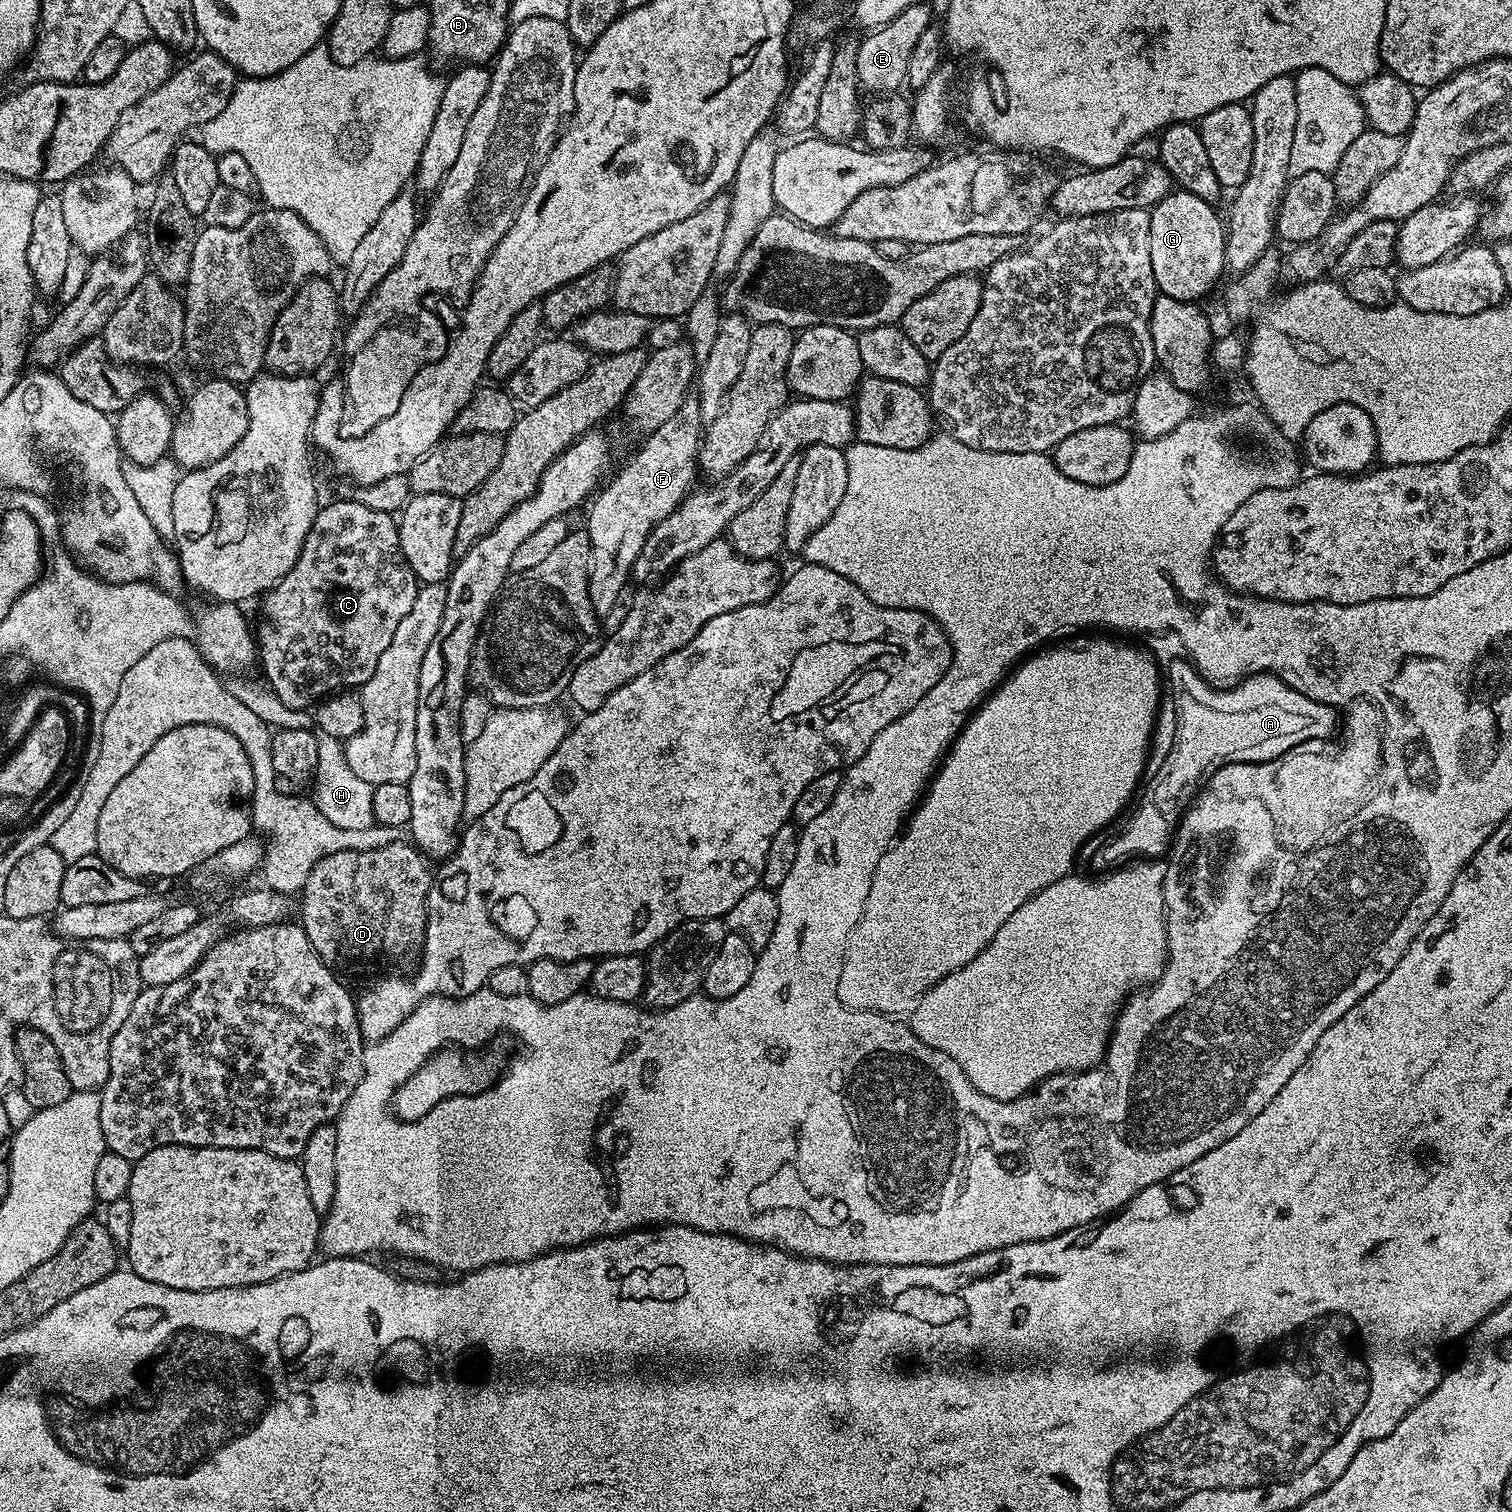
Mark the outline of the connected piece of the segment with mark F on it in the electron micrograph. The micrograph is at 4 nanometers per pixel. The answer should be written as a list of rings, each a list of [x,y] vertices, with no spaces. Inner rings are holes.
[[[688,394],[658,430],[647,433],[645,440],[648,441],[633,454],[632,461],[595,493],[586,531],[592,551],[588,593],[597,617],[604,617],[619,592],[629,583],[632,567],[654,526],[666,519],[693,487],[692,479],[698,476],[701,439],[700,397]]]

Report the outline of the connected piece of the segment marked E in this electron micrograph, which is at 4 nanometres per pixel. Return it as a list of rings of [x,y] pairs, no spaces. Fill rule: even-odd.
[[[917,2],[898,18],[886,22],[886,26],[869,31],[868,36],[856,48],[856,64],[854,64],[855,76],[859,87],[864,88],[869,94],[891,93],[899,89],[899,84],[906,81],[906,62],[910,58],[910,53],[914,50],[914,45],[918,43],[918,38],[922,30],[926,30],[928,25],[933,23],[932,8],[924,2]]]

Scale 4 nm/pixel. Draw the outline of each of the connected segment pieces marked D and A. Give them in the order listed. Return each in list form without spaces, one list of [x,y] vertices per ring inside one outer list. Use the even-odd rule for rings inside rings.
[[[397,838],[390,844],[365,852],[342,850],[322,858],[312,867],[298,900],[298,923],[310,946],[324,959],[325,964],[340,970],[343,964],[360,964],[379,956],[408,956],[424,943],[424,927],[428,921],[428,891],[433,873],[428,872],[429,861],[420,849]]]
[[[1187,659],[1176,660],[1166,672],[1166,688],[1178,714],[1175,737],[1170,741],[1168,752],[1156,771],[1156,780],[1152,780],[1152,788],[1156,784],[1172,784],[1172,792],[1180,792],[1180,796],[1172,796],[1176,804],[1160,804],[1160,812],[1164,812],[1164,820],[1175,825],[1184,815],[1189,804],[1196,799],[1207,776],[1215,777],[1221,770],[1229,766],[1246,766],[1250,762],[1260,760],[1260,756],[1272,756],[1272,752],[1280,752],[1280,748],[1288,748],[1288,744],[1296,744],[1296,740],[1304,740],[1304,736],[1324,736],[1328,728],[1332,728],[1332,712],[1310,703],[1310,698],[1292,688],[1285,680],[1271,674],[1257,674],[1245,677],[1241,684],[1233,688],[1213,688],[1206,683],[1199,672]]]

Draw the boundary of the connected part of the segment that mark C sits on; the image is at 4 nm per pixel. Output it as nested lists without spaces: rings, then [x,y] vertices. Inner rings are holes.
[[[351,498],[336,500],[317,511],[314,522],[304,539],[302,550],[296,559],[296,565],[282,577],[275,586],[263,593],[264,600],[264,629],[258,632],[258,664],[264,667],[264,676],[267,687],[271,688],[283,706],[311,709],[321,698],[329,694],[339,693],[341,690],[356,690],[368,681],[374,674],[374,666],[378,666],[378,658],[390,646],[390,638],[394,638],[394,630],[398,630],[398,622],[410,614],[410,606],[414,606],[414,598],[418,581],[416,575],[410,570],[406,558],[402,554],[400,545],[400,530],[393,513],[382,510],[370,510],[370,506],[362,506],[362,502]]]

